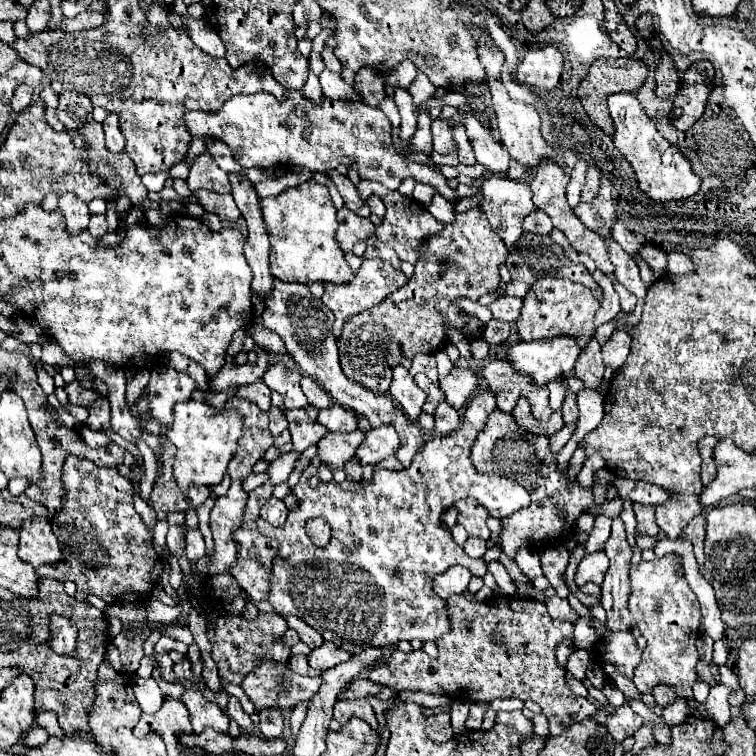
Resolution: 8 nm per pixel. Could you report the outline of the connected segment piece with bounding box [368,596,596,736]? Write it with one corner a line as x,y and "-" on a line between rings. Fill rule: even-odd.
450,596
446,604
450,612
450,632
438,638
438,658
430,658
424,650
412,650
410,654
394,650
386,658
382,658
382,662
378,660
368,670
368,678
392,690
422,690
430,694
444,694
452,700
464,700
464,702
492,702
496,698
532,700
542,708
542,714
548,718
550,736
562,734
574,720
584,720
596,712
592,702
570,692
570,688
564,682
564,670
556,664
556,646
562,640
570,640
570,642
574,640
572,622
550,618
546,604
536,602
532,598
524,602
524,598
502,596
500,614
496,614
496,596
488,600
488,604
484,602
474,604
474,602
468,602
464,596
-
496,630
504,634
502,646
492,642
492,636

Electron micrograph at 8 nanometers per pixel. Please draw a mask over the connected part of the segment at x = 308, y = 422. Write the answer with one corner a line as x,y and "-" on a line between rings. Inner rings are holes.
304,406
300,410
286,412
288,430
292,432
292,442
296,452
304,452
308,446
316,444
328,430
316,420
318,418
316,406

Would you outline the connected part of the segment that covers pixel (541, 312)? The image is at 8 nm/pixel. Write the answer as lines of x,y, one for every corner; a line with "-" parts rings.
544,276
530,288
530,292
524,298
522,316
516,322
516,332
520,340
544,340
544,338
552,340
558,336
570,336
578,342
580,350
584,350
596,334
594,316
598,308
600,302
592,296
590,288
586,288
584,284
576,284
568,278

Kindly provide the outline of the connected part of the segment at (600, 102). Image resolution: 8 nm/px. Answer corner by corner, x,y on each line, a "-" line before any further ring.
596,60
590,66
586,78
578,86
578,100
582,102
586,114
608,136
614,134
614,126
606,106
608,96
616,92
636,92
644,82
642,76
628,74
630,70
628,62
632,60
626,60
624,66
616,66
616,62
604,64
602,60

